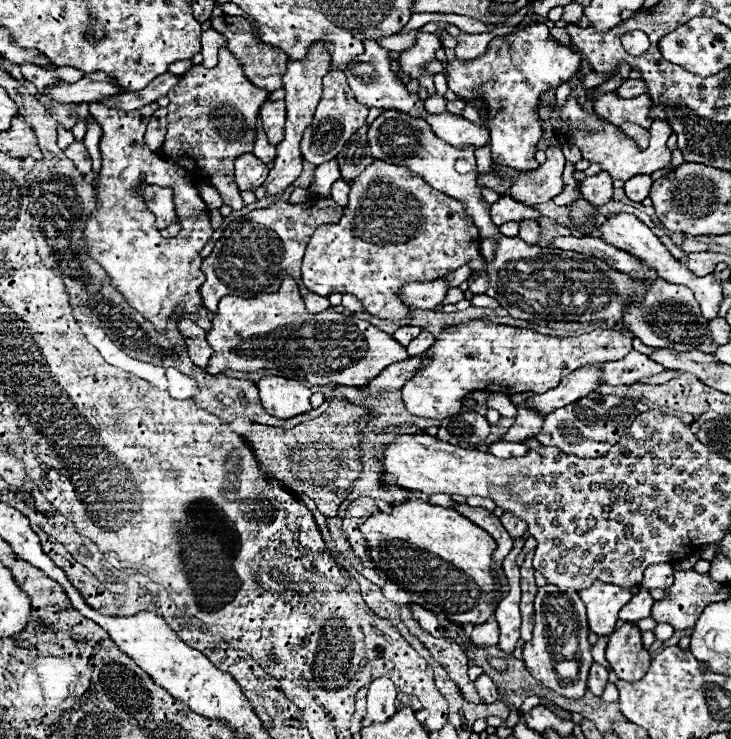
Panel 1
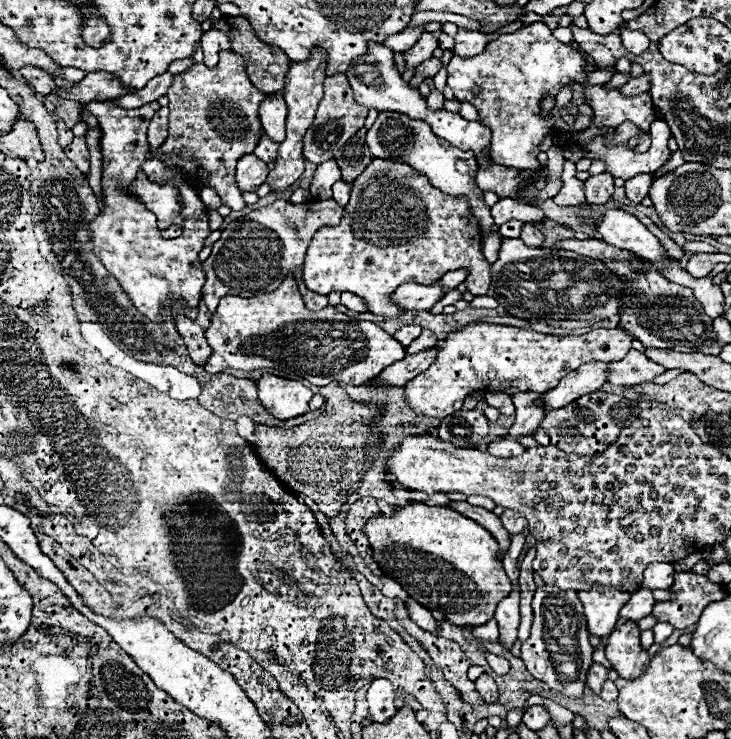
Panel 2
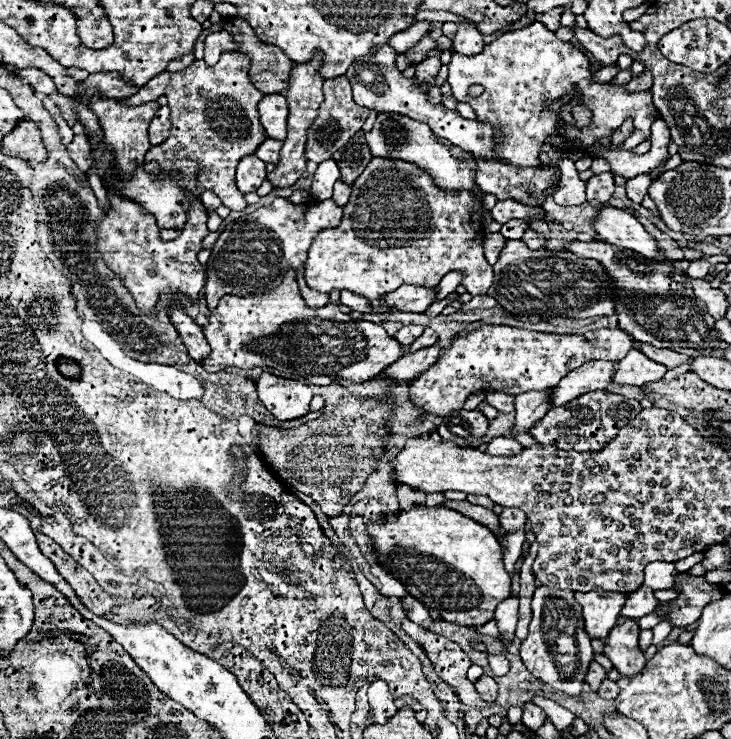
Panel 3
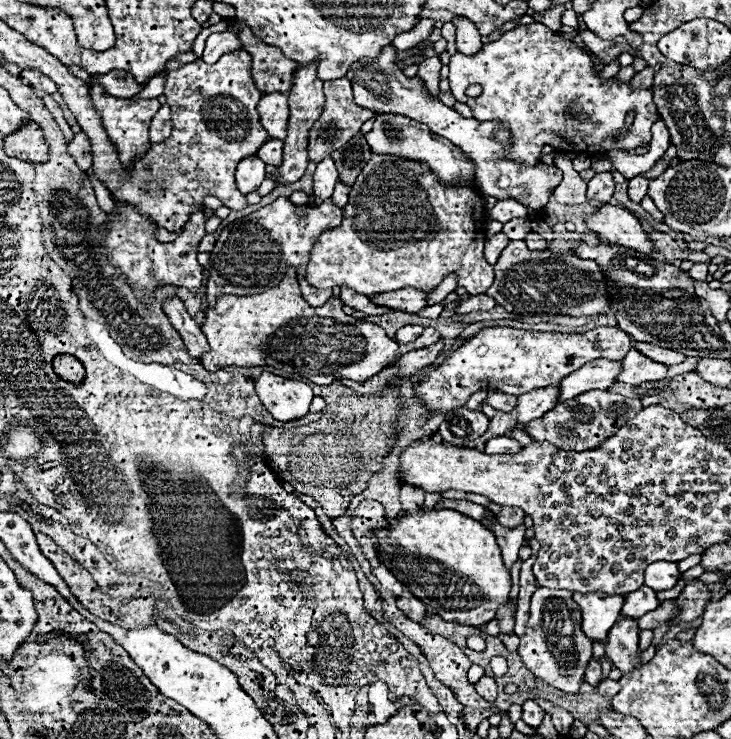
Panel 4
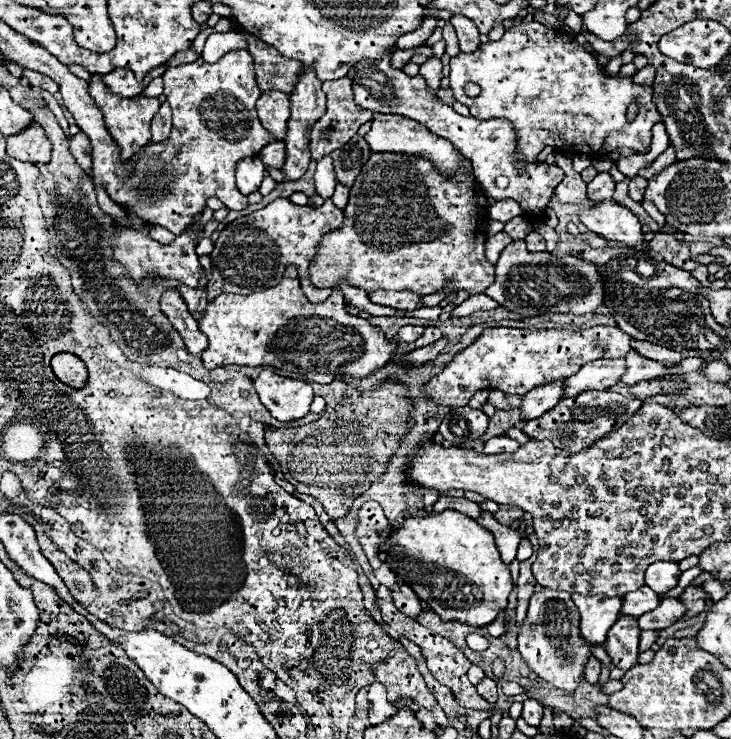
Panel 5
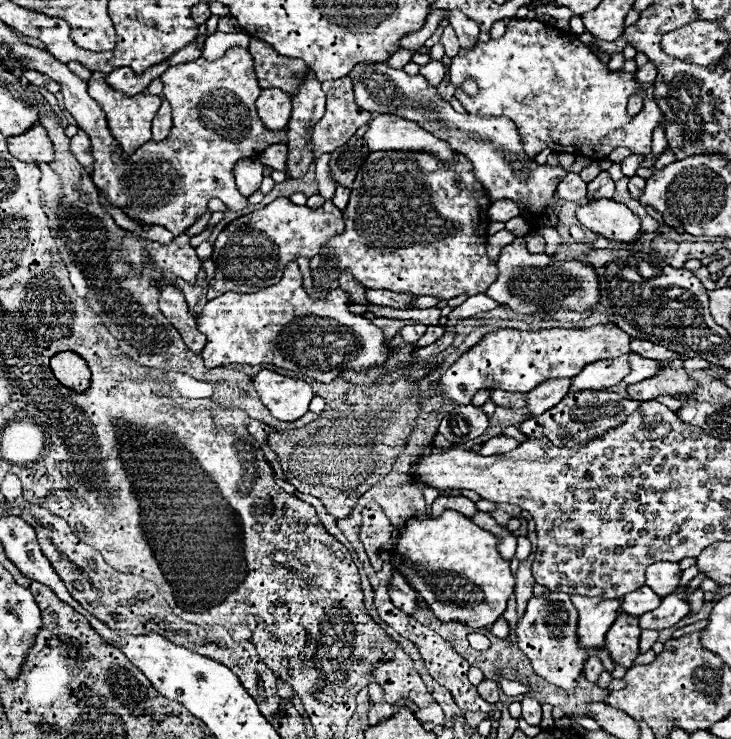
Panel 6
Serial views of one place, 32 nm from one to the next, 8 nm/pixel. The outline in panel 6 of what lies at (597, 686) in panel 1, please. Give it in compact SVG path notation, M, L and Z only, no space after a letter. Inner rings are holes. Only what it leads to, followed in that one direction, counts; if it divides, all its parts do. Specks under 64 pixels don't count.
M590 656L586 660L586 664L584 664L584 676L586 676L586 680L590 680L594 684L598 682L598 676L602 674L602 670L604 670L604 666L602 666L598 656Z

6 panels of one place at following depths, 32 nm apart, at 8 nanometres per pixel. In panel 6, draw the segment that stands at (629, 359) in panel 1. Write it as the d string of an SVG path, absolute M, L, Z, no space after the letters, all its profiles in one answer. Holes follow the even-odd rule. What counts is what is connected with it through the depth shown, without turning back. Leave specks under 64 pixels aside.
M630 352L630 374L628 378L624 378L626 384L636 384L642 382L644 378L652 378L660 372L660 362L652 362L648 358L640 358L638 354Z

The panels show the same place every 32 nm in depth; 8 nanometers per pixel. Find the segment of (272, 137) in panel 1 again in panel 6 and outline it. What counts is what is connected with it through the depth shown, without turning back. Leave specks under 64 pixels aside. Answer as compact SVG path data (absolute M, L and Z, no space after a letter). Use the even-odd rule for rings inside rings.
M262 90L260 98L256 100L256 108L258 108L258 116L262 120L262 124L272 130L272 132L284 132L288 118L290 118L290 110L292 110L292 100L288 94L284 94L282 90Z

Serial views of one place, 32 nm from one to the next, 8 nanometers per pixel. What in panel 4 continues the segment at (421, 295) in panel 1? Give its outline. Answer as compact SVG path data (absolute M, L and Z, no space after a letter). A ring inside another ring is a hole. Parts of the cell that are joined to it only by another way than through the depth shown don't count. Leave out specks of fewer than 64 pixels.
M404 286L400 290L374 296L374 302L378 306L388 306L388 308L400 310L400 312L420 312L428 306L428 294L430 292L424 292L424 290L418 290L412 286Z

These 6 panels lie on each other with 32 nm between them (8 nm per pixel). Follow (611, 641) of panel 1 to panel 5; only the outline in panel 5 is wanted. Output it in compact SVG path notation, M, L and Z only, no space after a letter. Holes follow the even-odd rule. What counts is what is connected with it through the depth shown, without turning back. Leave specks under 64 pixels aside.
M620 616L618 622L608 630L608 638L604 642L612 664L622 668L624 672L636 666L638 660L638 636L640 628L636 618Z

